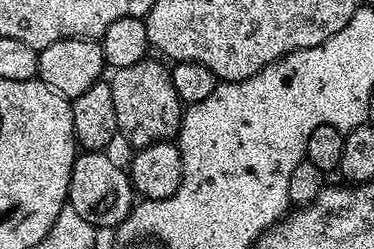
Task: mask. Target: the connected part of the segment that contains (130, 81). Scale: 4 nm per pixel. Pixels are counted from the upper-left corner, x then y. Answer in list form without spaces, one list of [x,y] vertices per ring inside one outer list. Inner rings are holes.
[[[145,58],[134,62],[134,66],[122,66],[115,69],[111,73],[110,83],[114,90],[114,114],[118,114],[117,133],[121,137],[125,136],[130,143],[133,144],[133,149],[139,150],[157,144],[163,140],[171,141],[173,137],[179,133],[180,118],[182,115],[182,105],[178,98],[177,92],[174,91],[174,82],[172,81],[172,73],[167,67],[163,68],[159,64],[159,59]]]

